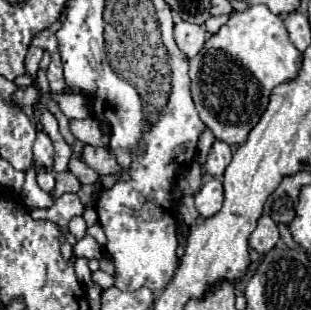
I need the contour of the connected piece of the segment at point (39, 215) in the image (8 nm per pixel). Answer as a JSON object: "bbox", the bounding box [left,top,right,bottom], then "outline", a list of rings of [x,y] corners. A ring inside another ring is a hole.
{"bbox":[31,192,84,228],"outline":[[[66,192],[60,198],[56,198],[50,208],[34,209],[31,216],[35,220],[52,220],[60,228],[64,228],[64,226],[68,226],[71,218],[82,215],[82,212],[84,212],[84,206],[80,204],[77,194]]]}

